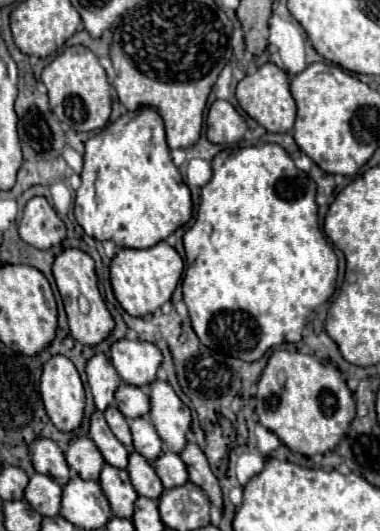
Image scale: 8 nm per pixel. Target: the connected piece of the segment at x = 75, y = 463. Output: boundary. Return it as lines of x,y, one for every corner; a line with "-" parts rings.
75,438
65,450
65,458
71,470
75,470
83,480
99,482
99,472
103,470
103,456
91,438

